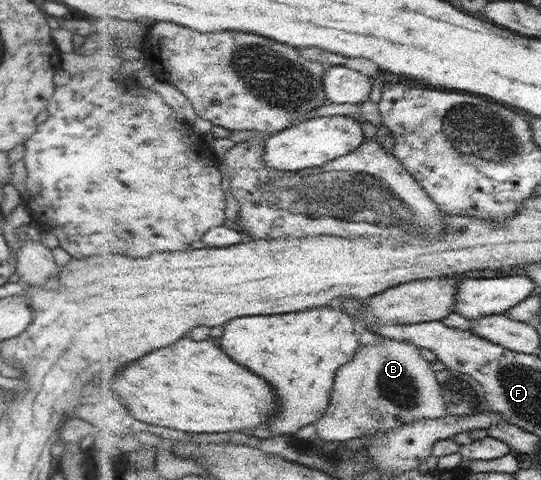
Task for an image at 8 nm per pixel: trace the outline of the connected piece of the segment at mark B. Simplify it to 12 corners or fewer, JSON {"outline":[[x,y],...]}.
{"outline":[[384,338],[339,369],[326,441],[448,417],[422,348]]}

